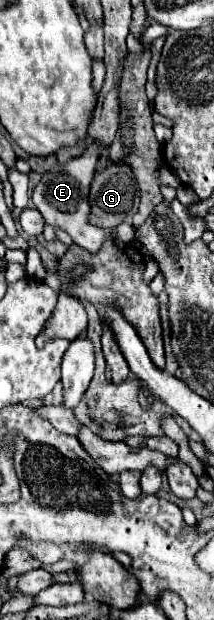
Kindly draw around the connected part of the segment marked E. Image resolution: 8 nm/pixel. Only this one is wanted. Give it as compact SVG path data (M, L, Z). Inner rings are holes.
M99 143L95 145L95 149L89 147L81 157L69 161L67 165L55 163L47 173L43 173L41 183L33 191L33 203L41 211L43 219L49 225L61 227L63 231L67 231L71 235L71 239L89 253L97 253L107 241L105 229L91 227L87 223L87 217L89 217L89 199L87 199L89 197L89 183L91 183L93 171L97 169L97 159L99 159Z

